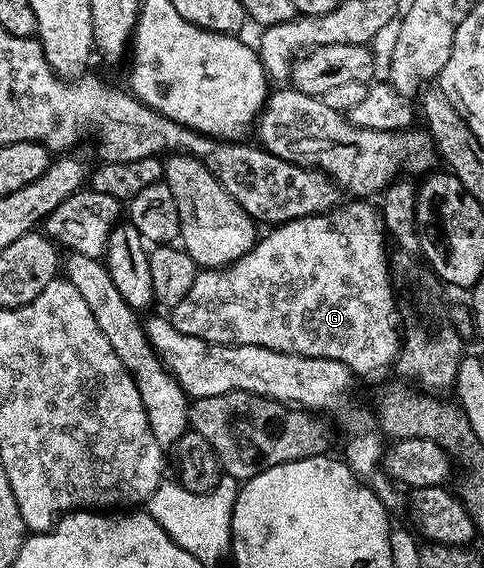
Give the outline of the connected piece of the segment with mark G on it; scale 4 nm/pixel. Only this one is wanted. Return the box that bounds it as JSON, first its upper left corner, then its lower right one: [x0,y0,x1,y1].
[171,200,403,376]

